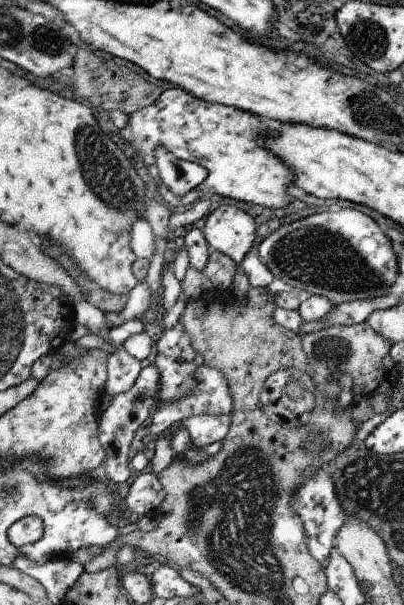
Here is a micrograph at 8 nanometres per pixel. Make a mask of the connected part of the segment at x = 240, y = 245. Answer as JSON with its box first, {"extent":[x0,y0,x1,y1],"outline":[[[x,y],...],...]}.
{"extent":[199,204,257,265],"outline":[[[219,204],[199,225],[208,244],[238,265],[253,249],[257,228],[253,218],[234,205]]]}

